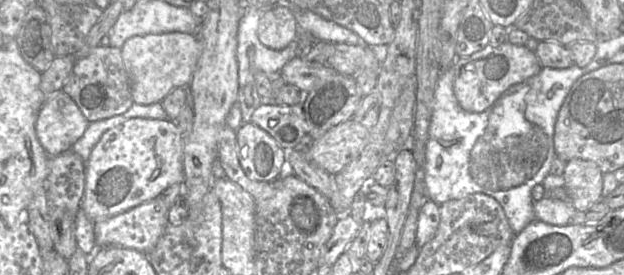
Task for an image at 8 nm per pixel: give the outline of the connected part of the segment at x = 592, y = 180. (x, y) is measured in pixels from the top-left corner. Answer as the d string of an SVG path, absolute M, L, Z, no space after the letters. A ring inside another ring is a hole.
M572 159L562 174L568 202L576 211L584 211L603 199L603 173L596 163Z

